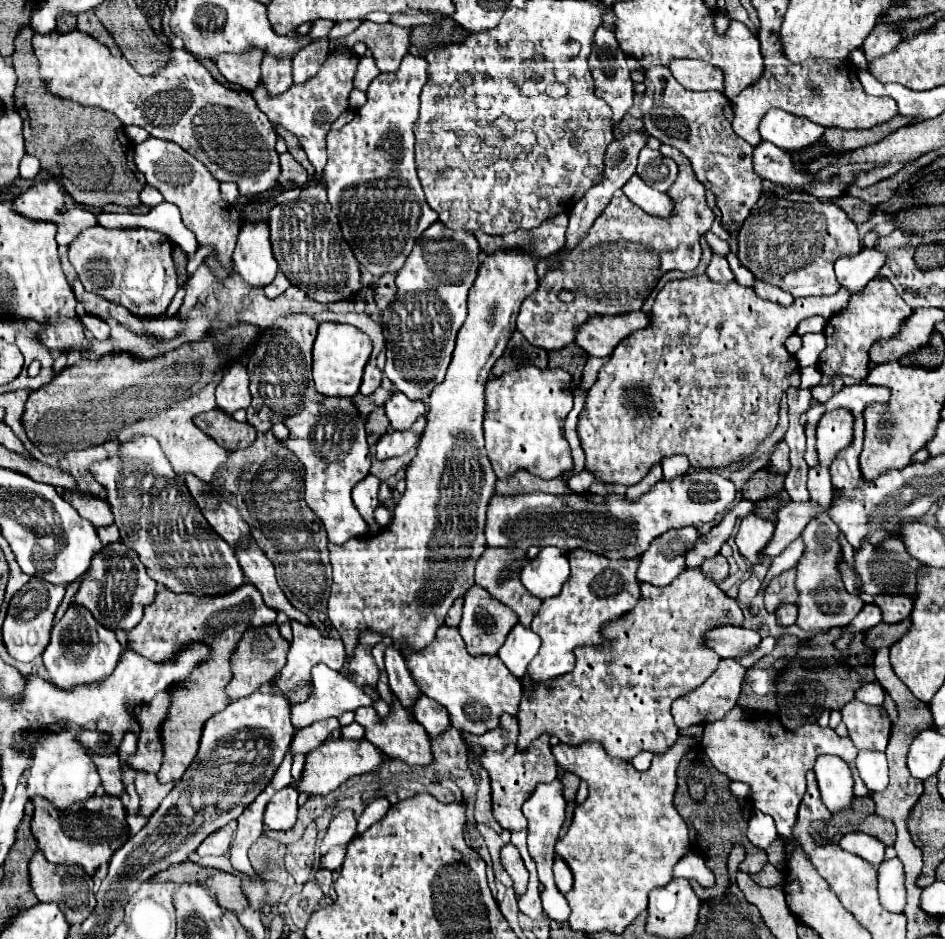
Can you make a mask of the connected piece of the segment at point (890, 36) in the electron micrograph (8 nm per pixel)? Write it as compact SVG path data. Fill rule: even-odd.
M880 22L876 28L872 28L872 32L862 44L866 60L870 62L872 58L892 52L900 44L900 40L902 40L902 32L896 32L896 28L888 28L888 24Z

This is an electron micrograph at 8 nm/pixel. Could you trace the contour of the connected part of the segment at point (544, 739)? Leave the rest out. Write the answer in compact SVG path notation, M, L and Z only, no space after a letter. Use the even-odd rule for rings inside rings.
M504 714L502 716L502 724L496 730L490 730L482 736L472 736L472 734L464 734L464 740L468 746L480 744L484 748L484 756L480 760L482 768L488 770L490 780L492 780L492 802L494 802L494 816L500 822L500 826L508 832L518 832L518 830L526 830L526 820L522 814L522 804L524 800L536 790L536 784L540 782L552 782L558 778L558 766L556 766L556 758L550 752L548 746L548 734L536 738L524 752L516 750L516 718Z

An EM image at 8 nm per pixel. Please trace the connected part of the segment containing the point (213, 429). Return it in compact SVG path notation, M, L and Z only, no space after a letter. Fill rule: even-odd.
M222 410L198 414L194 418L194 424L202 432L208 432L208 436L214 438L226 450L248 448L256 438L256 428L252 424L236 422L232 416L228 416Z

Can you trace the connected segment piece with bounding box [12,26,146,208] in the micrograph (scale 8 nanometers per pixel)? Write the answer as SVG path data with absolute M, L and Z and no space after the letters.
M24 26L24 30L18 32L16 36L16 50L12 54L12 64L14 70L18 74L18 84L16 84L16 92L14 92L14 104L16 104L16 112L20 114L20 118L24 120L24 138L26 138L26 152L36 156L42 164L42 168L56 178L64 190L80 204L86 206L94 206L94 208L102 208L108 202L114 204L122 204L122 206L138 206L140 204L140 190L146 186L146 180L142 176L142 182L138 182L138 172L132 160L132 144L120 124L120 120L116 116L112 116L106 110L100 108L86 108L80 106L76 102L70 100L58 100L54 96L50 96L44 88L44 84L40 82L38 76L38 60L32 52L32 28Z

